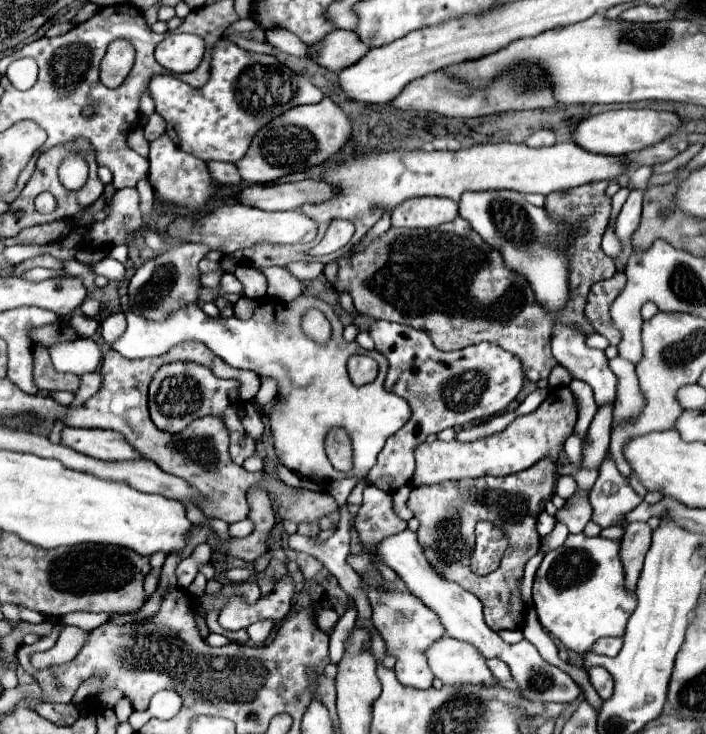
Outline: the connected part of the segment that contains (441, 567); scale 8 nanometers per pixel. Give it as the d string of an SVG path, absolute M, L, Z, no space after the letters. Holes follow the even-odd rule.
M542 458L536 466L522 470L520 474L510 474L504 478L468 478L460 482L444 482L436 486L414 488L408 498L408 508L420 522L418 542L422 544L426 558L436 570L452 582L458 582L464 590L478 596L484 604L484 620L492 630L516 630L524 622L524 604L520 600L520 580L524 576L526 562L538 552L540 536L536 532L536 520L544 504L554 494L554 484L558 480L556 462L552 458ZM476 522L492 522L498 530L508 534L508 550L502 556L498 570L486 576L476 576L470 570L470 556L474 546L474 526Z

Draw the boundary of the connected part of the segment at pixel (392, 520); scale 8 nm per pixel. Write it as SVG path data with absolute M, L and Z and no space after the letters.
M366 486L366 490L364 490L364 502L362 502L362 506L360 506L360 510L358 510L358 514L356 514L356 518L354 518L354 526L356 526L356 532L358 532L358 536L360 536L360 544L362 544L362 552L360 554L348 554L348 564L364 578L370 570L376 570L378 568L378 564L382 564L382 560L378 558L378 554L376 554L376 546L384 540L384 538L388 538L388 536L392 536L392 534L398 534L400 530L406 530L408 528L408 524L404 522L404 520L400 520L394 512L392 512L392 496L390 494L386 494L384 490L380 490L380 488L376 488L376 486Z

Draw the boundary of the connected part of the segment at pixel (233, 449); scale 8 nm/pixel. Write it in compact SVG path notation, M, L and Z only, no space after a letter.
M196 362L164 364L150 382L148 408L150 408L152 422L160 430L176 434L176 432L182 432L196 418L202 418L202 416L208 416L208 414L222 416L226 420L228 430L230 430L230 456L232 456L232 462L242 466L242 462L254 454L254 440L246 438L244 448L238 446L238 436L244 434L244 426L242 426L240 416L238 416L240 406L236 404L236 388L240 388L240 382L216 378L212 374L212 370L208 370L202 364L196 364Z

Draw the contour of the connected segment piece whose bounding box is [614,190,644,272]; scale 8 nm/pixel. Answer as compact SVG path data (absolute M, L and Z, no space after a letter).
M632 190L630 196L628 196L628 200L624 202L624 206L622 206L618 218L616 218L616 234L618 234L618 238L620 238L622 244L624 244L622 254L614 260L614 262L616 262L616 268L618 268L620 272L624 270L626 260L628 260L628 256L630 256L630 252L632 252L630 236L632 236L632 232L636 230L636 226L638 226L638 222L640 222L642 194L644 194L642 190Z

